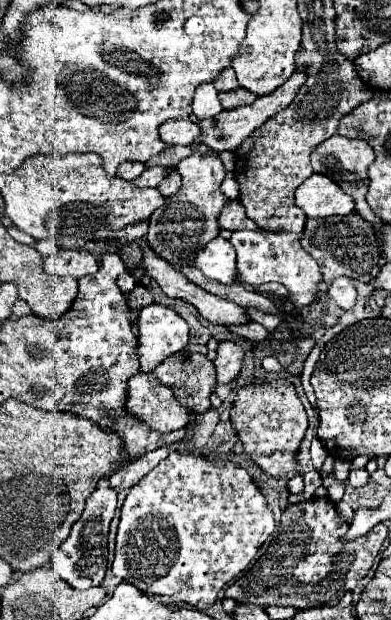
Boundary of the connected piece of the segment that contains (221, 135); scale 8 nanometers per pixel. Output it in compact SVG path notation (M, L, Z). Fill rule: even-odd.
M293 72L293 76L289 76L289 80L285 84L281 84L281 88L277 88L277 92L271 92L269 96L261 96L257 98L253 104L249 106L237 106L233 110L223 110L219 112L217 116L213 118L207 118L207 120L201 120L199 126L201 126L201 138L199 142L207 144L209 148L213 148L215 152L221 152L221 150L235 150L257 126L261 126L267 118L271 118L273 114L277 114L279 110L287 108L297 92L297 88L305 82L305 74L303 72Z

